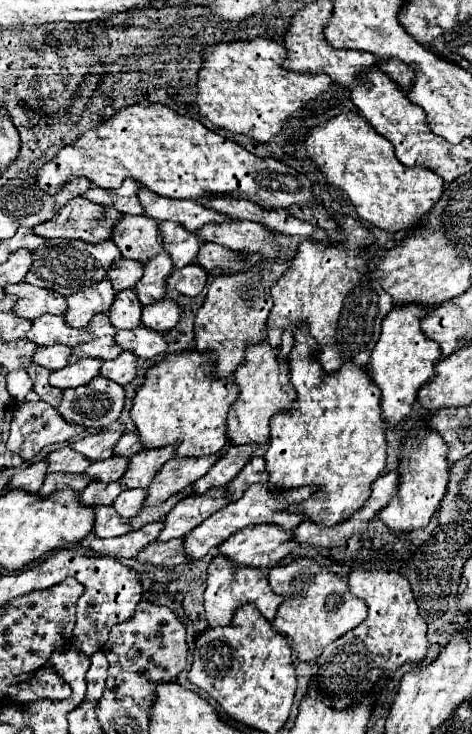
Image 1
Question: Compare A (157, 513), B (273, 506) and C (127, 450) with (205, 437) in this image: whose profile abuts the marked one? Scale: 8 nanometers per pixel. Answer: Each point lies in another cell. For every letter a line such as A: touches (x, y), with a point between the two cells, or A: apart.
A: apart
B: apart
C: touches (140, 440)

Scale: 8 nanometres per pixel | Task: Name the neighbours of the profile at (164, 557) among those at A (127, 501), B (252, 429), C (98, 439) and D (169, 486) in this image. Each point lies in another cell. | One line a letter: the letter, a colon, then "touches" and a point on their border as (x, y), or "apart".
A: apart
B: apart
C: apart
D: apart

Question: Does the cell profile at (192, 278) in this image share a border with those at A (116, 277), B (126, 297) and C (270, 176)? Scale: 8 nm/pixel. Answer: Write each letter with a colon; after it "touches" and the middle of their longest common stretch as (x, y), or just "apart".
A: apart
B: apart
C: apart

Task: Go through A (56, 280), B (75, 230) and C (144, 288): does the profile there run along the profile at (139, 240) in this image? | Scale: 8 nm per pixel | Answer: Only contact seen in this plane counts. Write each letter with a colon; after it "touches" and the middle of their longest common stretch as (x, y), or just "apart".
A: touches (117, 246)
B: touches (115, 226)
C: touches (153, 256)

